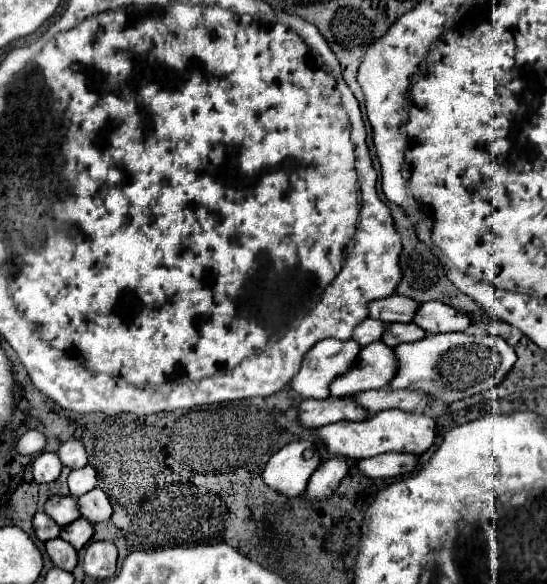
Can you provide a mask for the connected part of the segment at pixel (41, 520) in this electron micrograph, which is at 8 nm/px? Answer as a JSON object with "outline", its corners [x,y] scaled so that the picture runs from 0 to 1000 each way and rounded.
{"outline":[[[68,877],[64,887],[60,887],[60,908],[64,908],[64,918],[71,925],[93,925],[93,921],[104,921],[112,904],[97,894],[93,884],[86,884],[82,877]]]}

